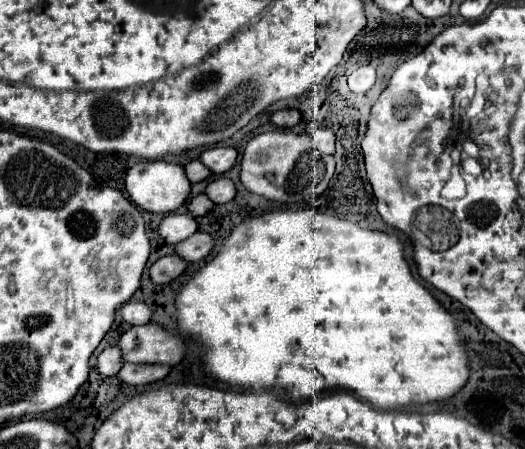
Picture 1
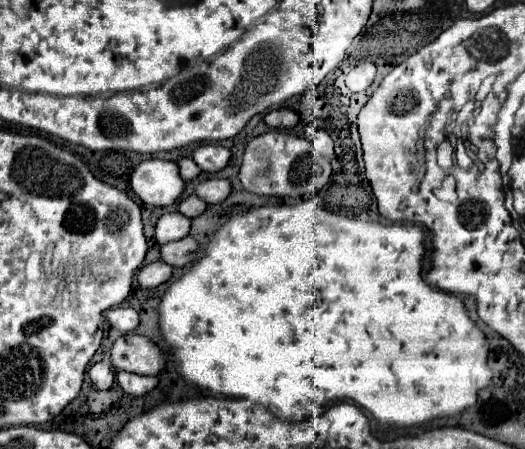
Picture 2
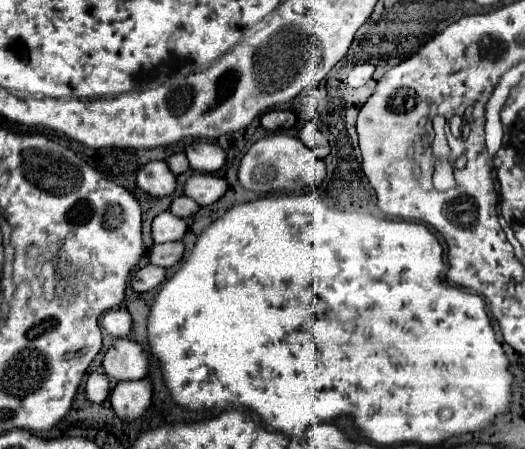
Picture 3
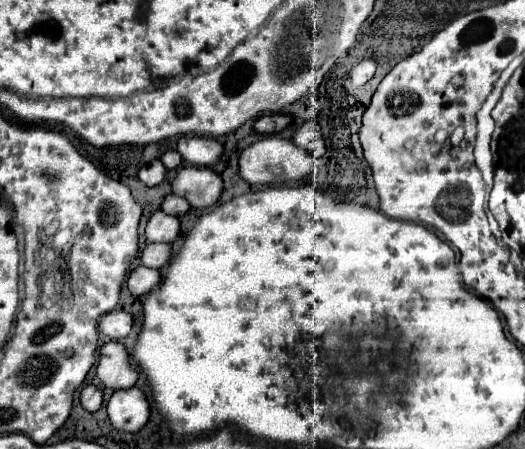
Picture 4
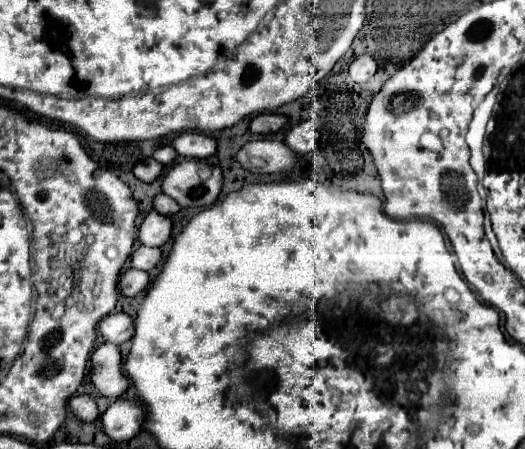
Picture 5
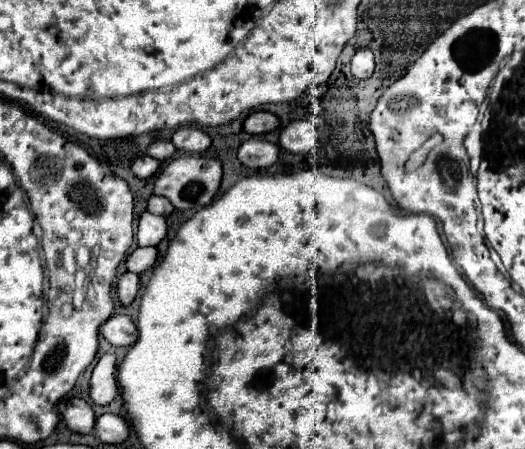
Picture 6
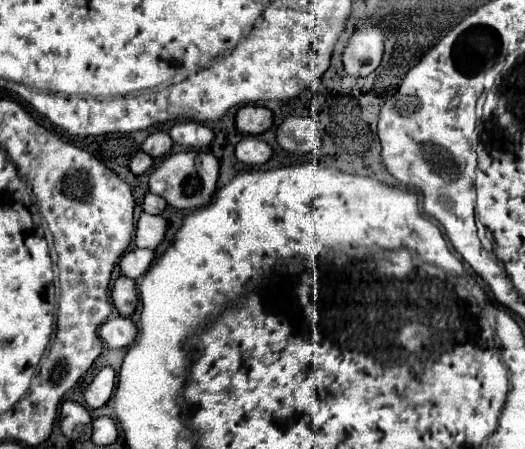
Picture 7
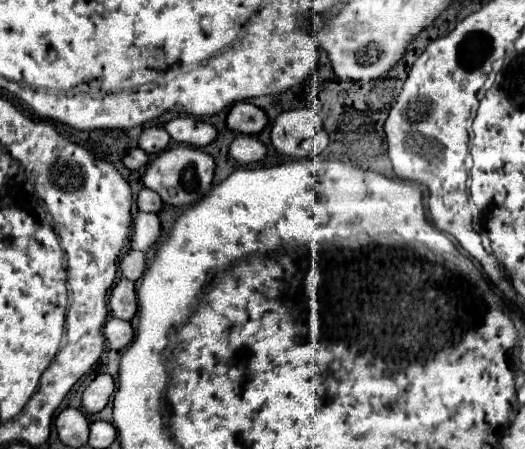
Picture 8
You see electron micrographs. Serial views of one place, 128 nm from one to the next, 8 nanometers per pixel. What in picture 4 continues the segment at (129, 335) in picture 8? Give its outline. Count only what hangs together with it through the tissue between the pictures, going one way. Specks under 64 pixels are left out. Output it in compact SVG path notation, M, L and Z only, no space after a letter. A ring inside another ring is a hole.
M122 310L108 312L100 318L98 330L102 334L106 334L110 340L122 340L132 330L132 316L128 312L122 312Z

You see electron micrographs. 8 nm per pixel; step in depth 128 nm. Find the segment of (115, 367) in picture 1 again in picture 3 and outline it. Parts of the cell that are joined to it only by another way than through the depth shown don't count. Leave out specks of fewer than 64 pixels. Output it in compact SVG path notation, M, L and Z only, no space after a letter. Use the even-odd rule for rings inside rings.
M90 374L88 382L86 382L86 396L90 402L100 404L108 398L110 386L108 386L108 378L104 374Z

